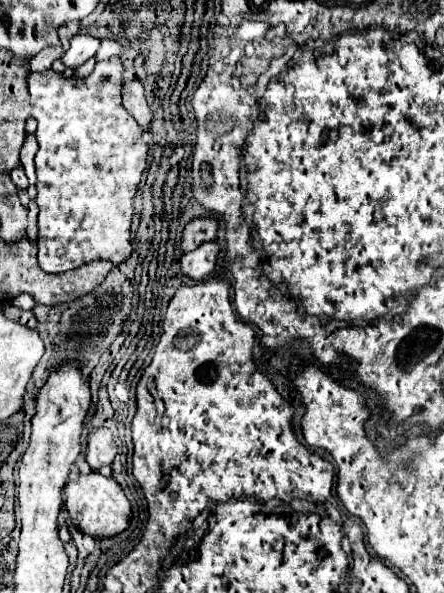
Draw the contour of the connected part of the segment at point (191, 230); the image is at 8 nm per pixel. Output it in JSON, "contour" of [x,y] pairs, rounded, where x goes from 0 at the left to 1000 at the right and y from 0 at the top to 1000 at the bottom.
{"contour":[[[453,364],[453,368],[430,371],[417,381],[408,415],[417,425],[426,425],[426,422],[439,422],[444,415],[453,415],[462,408],[484,405],[484,398],[489,398],[489,371],[480,364]]]}

